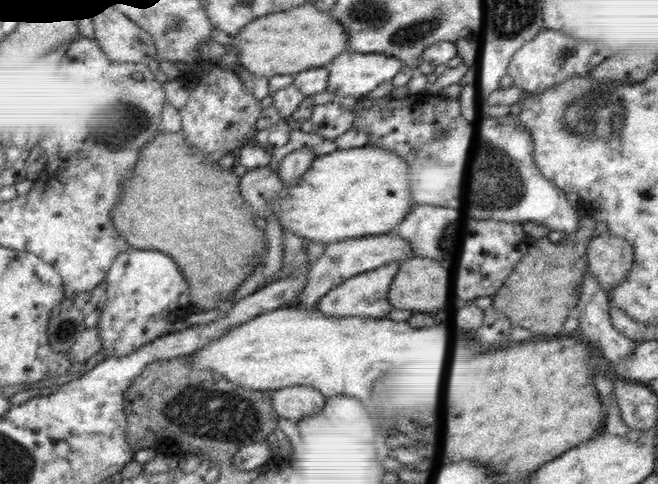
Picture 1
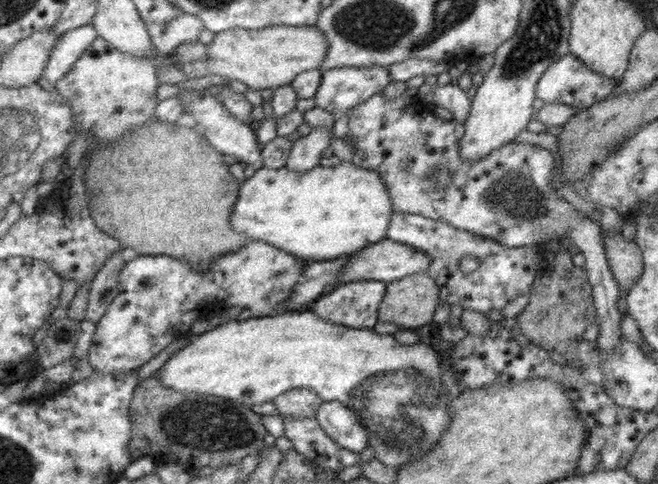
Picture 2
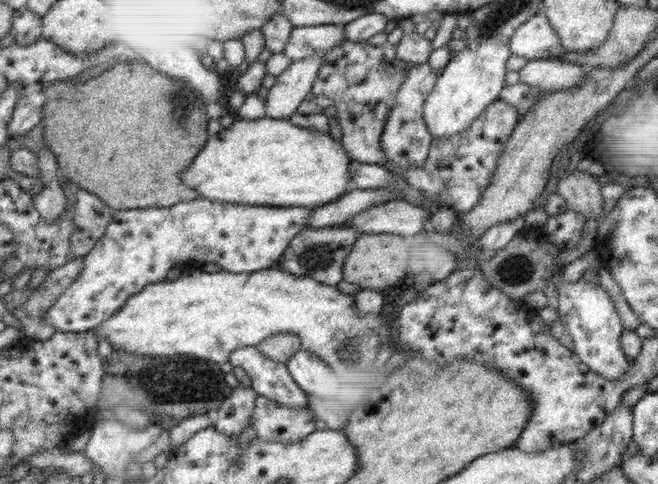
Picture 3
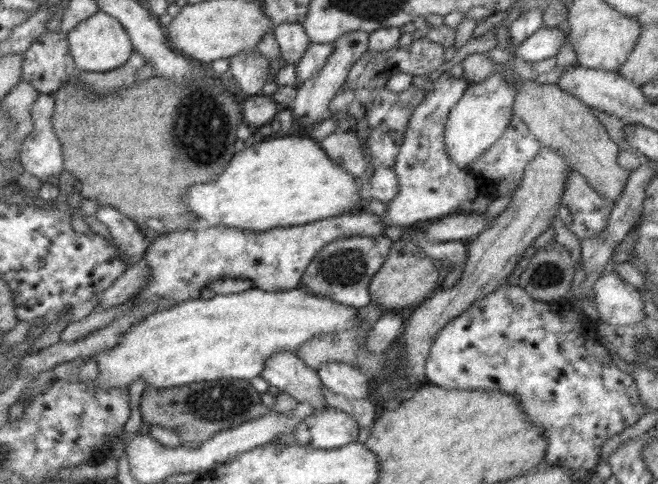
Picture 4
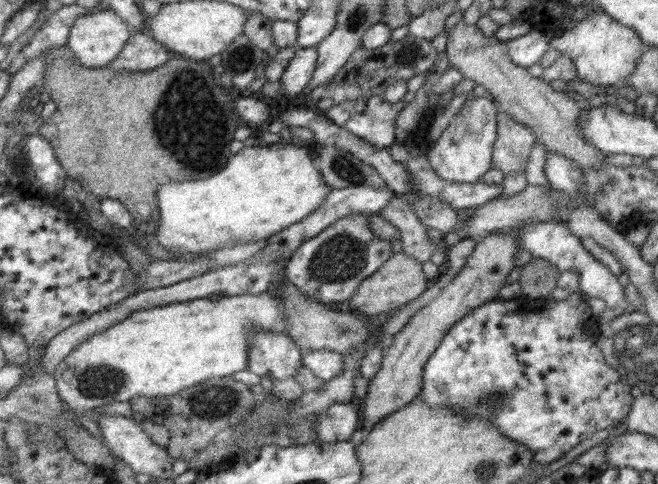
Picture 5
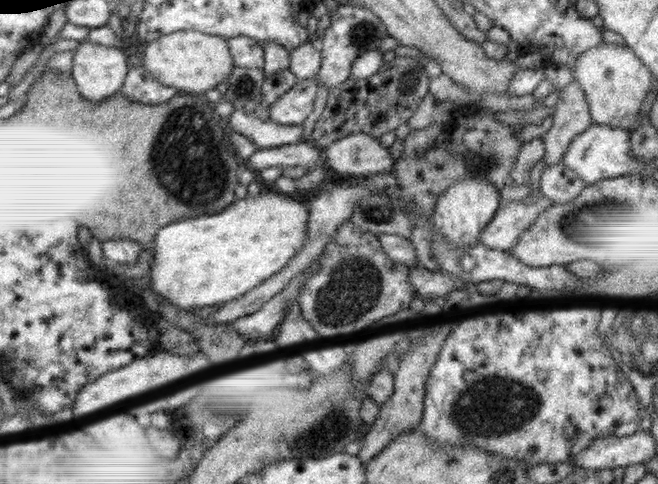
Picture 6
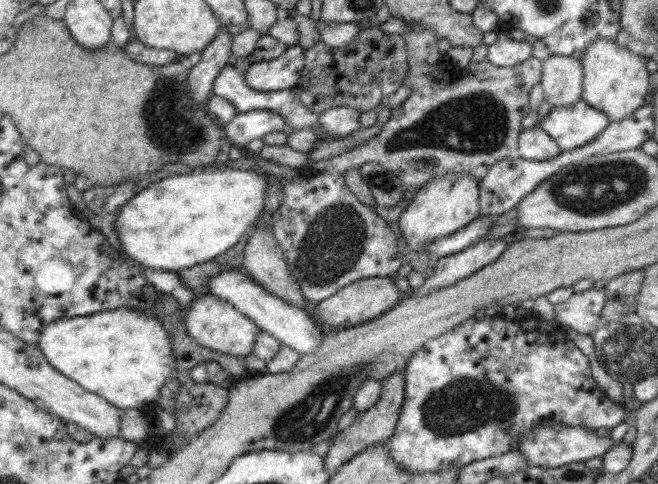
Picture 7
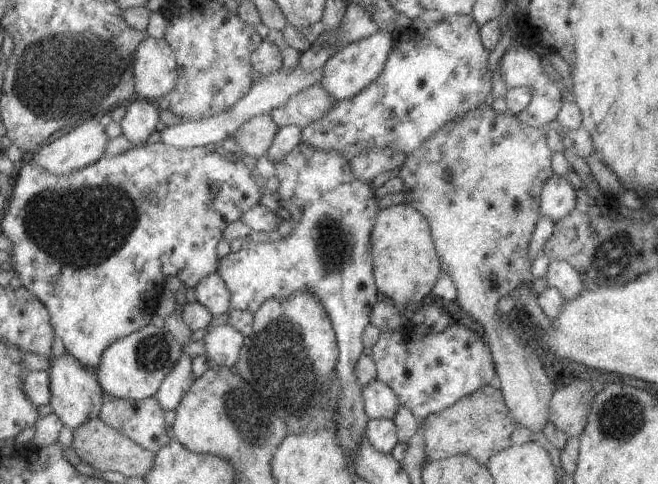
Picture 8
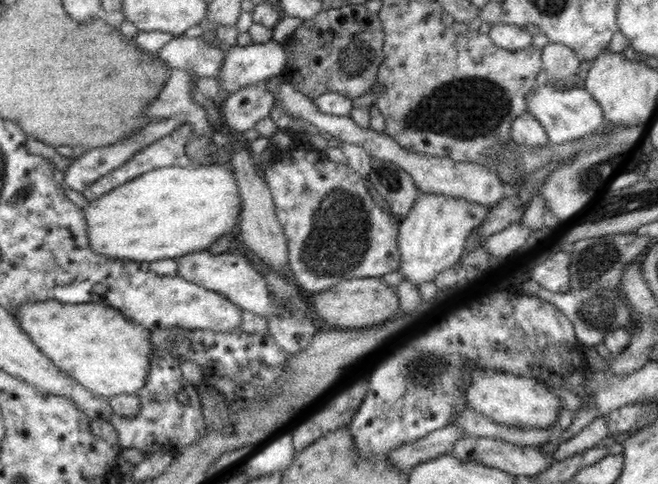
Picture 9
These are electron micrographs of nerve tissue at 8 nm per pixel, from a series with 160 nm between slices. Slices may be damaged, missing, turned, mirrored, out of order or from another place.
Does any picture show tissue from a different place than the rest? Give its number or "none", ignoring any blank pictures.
8

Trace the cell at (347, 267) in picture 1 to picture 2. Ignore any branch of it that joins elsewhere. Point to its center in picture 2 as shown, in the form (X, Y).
(386, 261)

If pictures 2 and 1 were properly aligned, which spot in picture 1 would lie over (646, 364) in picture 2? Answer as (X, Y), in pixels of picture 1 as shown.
(628, 345)

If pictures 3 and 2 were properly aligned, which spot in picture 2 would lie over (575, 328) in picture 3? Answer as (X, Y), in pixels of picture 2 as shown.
(601, 371)

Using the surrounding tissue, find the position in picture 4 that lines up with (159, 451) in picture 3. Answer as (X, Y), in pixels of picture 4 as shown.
(202, 474)

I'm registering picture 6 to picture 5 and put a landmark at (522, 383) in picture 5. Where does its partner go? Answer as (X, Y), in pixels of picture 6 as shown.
(535, 384)

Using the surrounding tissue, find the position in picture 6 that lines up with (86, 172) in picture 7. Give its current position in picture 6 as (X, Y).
(96, 220)

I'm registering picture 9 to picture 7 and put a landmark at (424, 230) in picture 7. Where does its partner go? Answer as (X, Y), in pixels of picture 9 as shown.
(433, 224)

